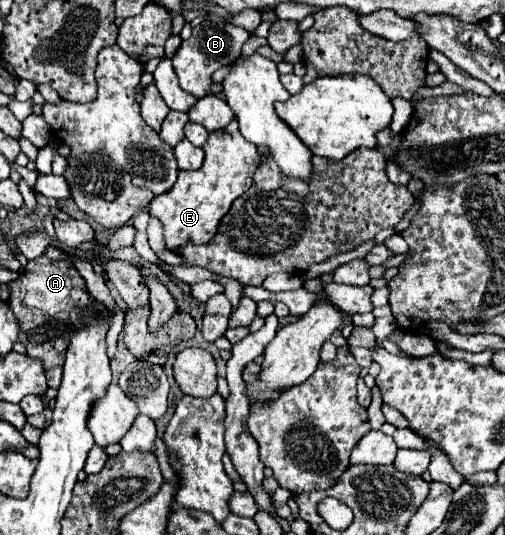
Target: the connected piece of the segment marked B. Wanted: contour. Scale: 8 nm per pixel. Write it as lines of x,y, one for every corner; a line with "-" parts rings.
203,21
201,25
193,27
193,33
189,39
185,39
181,43
181,47
177,49
177,53
171,57
173,69
179,77
179,85
195,95
197,99
207,95
209,87
211,87
211,75
219,69
225,67
227,63
233,63
239,55
241,55
241,47
243,43
249,39
249,31
245,31
243,27
233,27
227,23
211,23
211,21

